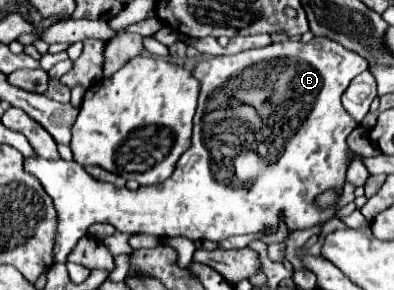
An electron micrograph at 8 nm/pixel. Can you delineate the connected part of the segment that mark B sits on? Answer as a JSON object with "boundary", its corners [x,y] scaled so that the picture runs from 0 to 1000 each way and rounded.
{"boundary":[[[794,128],[784,148],[688,148],[662,169],[510,210],[490,245],[490,266],[510,286],[510,321],[490,410],[485,507],[454,541],[449,583],[424,624],[343,659],[256,631],[190,555],[63,548],[63,590],[104,624],[109,652],[129,672],[150,748],[135,859],[140,907],[165,907],[195,824],[206,824],[236,769],[282,769],[297,797],[322,810],[378,803],[398,817],[475,817],[485,831],[566,831],[591,810],[652,803],[673,776],[703,790],[708,728],[728,734],[734,790],[779,790],[825,769],[850,714],[815,728],[799,707],[799,679],[840,645],[865,666],[886,576],[876,479],[906,438],[871,376],[865,328],[891,272],[926,238],[937,238],[937,217],[916,190],[830,128]]]}

